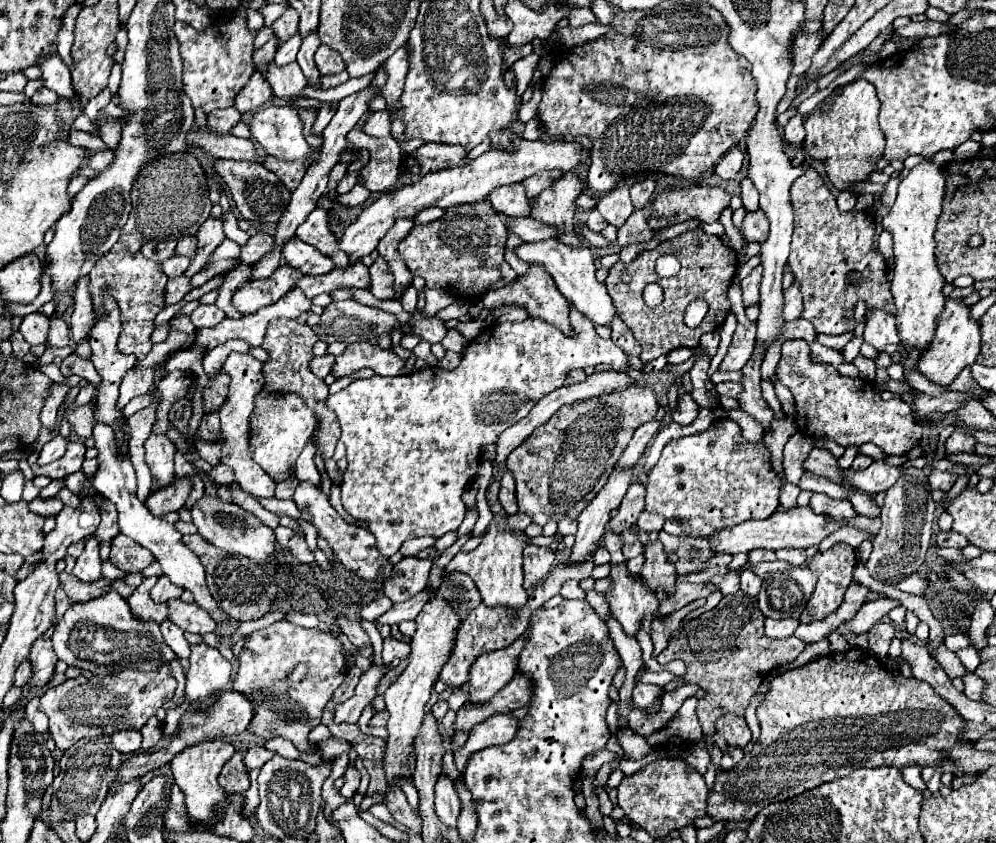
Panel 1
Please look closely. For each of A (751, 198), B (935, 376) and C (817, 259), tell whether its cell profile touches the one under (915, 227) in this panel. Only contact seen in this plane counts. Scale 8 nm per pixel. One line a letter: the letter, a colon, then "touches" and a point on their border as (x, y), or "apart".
A: apart
B: touches (935, 331)
C: touches (893, 299)

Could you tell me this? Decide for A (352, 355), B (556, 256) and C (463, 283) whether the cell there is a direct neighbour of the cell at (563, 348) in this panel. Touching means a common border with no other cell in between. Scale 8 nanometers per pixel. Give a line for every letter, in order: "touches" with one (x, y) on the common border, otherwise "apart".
A: touches (387, 376)
B: touches (583, 315)
C: apart

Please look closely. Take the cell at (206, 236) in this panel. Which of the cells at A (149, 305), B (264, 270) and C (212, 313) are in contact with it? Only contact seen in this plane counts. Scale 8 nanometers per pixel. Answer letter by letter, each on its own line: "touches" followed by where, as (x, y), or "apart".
A: touches (201, 223)
B: apart
C: apart

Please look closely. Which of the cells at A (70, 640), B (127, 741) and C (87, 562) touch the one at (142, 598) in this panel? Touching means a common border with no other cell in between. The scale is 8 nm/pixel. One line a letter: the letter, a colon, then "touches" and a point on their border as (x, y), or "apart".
A: touches (138, 616)
B: apart
C: apart

